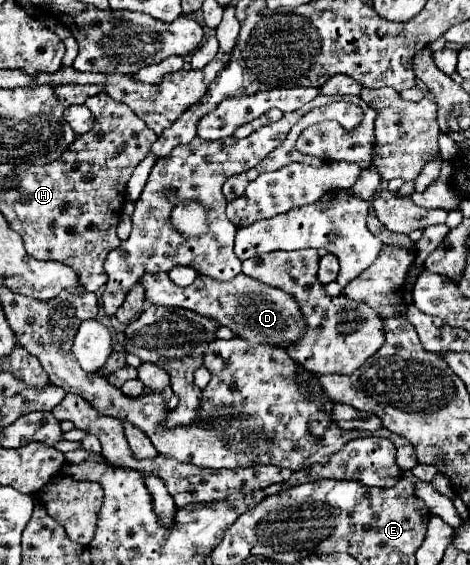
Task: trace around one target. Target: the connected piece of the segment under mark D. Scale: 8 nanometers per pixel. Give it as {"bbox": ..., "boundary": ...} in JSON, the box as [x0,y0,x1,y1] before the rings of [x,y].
{"bbox":[142,272,306,348],"boundary":[[[160,272],[160,274],[146,274],[142,278],[142,284],[146,286],[146,300],[150,300],[152,304],[176,306],[202,314],[210,320],[216,320],[220,326],[230,328],[236,336],[242,336],[250,344],[288,348],[294,342],[302,340],[302,334],[306,332],[306,322],[292,294],[286,294],[284,290],[252,280],[242,272],[230,282],[218,282],[206,276],[196,276],[196,280],[188,288],[176,286],[164,272]]]}

